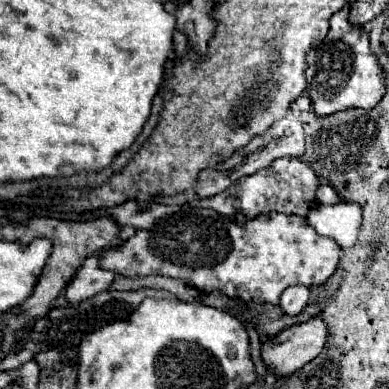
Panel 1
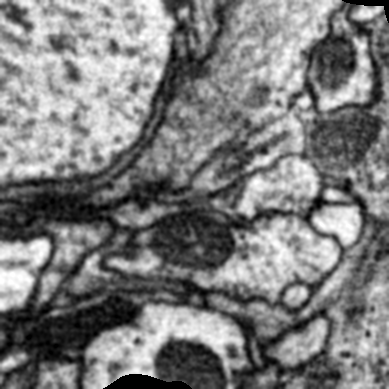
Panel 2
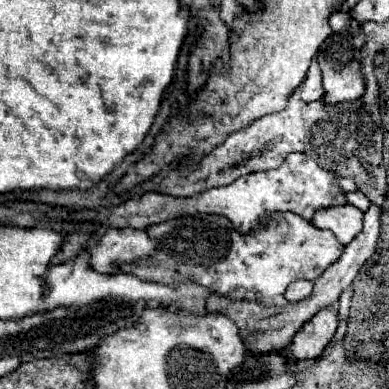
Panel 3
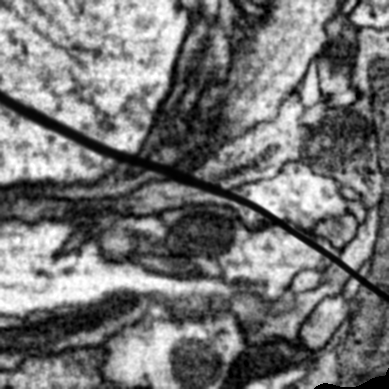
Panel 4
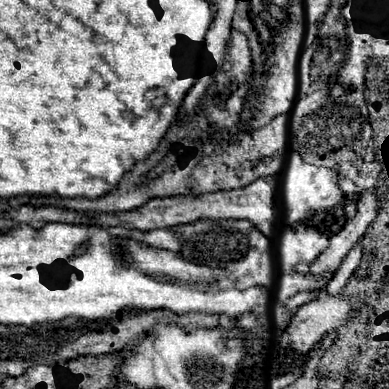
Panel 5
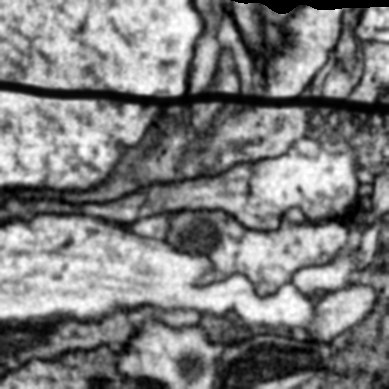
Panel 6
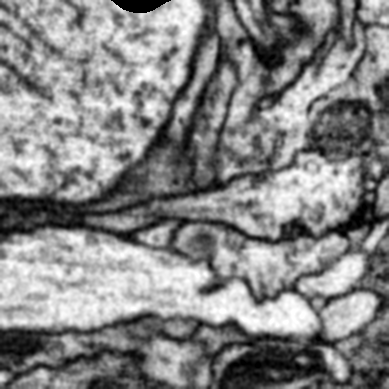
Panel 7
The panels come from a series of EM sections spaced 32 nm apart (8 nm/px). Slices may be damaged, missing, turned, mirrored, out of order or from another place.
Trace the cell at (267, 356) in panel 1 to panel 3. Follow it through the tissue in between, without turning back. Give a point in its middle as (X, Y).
(311, 342)

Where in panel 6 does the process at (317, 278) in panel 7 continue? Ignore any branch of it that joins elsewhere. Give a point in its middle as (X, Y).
(308, 280)

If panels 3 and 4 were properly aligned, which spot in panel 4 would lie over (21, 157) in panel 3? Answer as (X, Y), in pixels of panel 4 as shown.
(29, 144)

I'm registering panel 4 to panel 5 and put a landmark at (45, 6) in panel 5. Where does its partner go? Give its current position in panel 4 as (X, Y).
(32, 14)

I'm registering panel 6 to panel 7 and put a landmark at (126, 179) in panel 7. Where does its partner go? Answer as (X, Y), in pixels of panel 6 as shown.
(125, 166)

